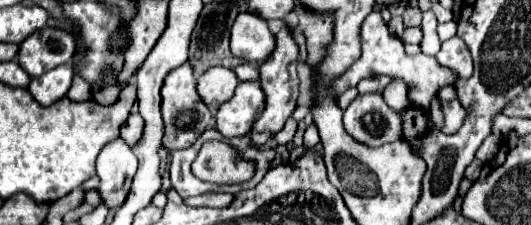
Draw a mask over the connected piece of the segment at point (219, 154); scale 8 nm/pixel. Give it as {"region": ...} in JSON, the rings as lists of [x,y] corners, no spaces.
{"region":[[[206,142],[192,164],[192,172],[208,182],[236,184],[248,180],[254,166],[240,160],[226,142]]]}

